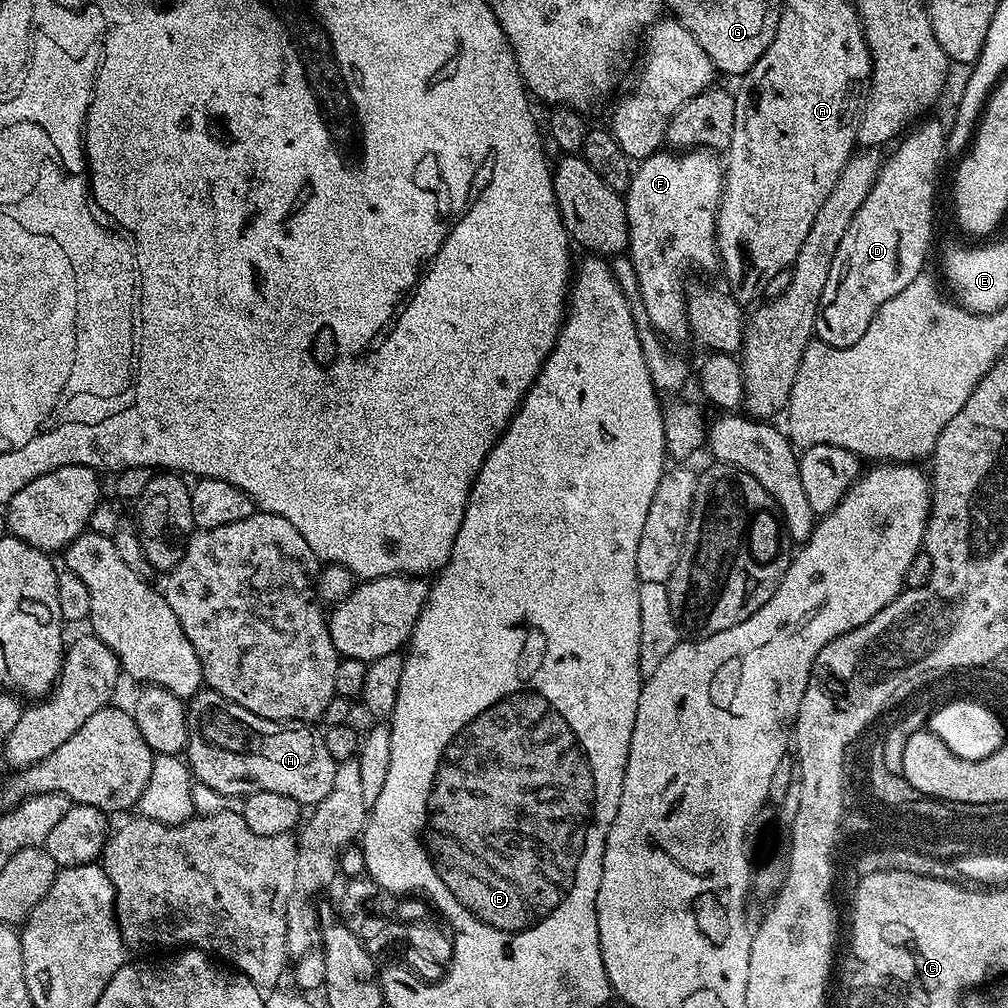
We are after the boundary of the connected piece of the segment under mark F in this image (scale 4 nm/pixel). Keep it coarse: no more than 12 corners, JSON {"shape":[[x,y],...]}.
{"shape":[[658,150],[624,196],[647,323],[688,327],[684,264],[716,268],[715,151]]}

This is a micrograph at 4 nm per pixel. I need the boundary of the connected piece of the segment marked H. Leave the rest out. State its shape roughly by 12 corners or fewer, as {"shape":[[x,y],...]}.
{"shape":[[187,701],[186,763],[218,794],[314,806],[338,761],[304,722]]}

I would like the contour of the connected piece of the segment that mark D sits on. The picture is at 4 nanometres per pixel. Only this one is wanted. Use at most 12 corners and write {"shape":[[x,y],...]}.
{"shape":[[946,128],[881,163],[818,302],[815,339],[854,346],[925,271]]}

